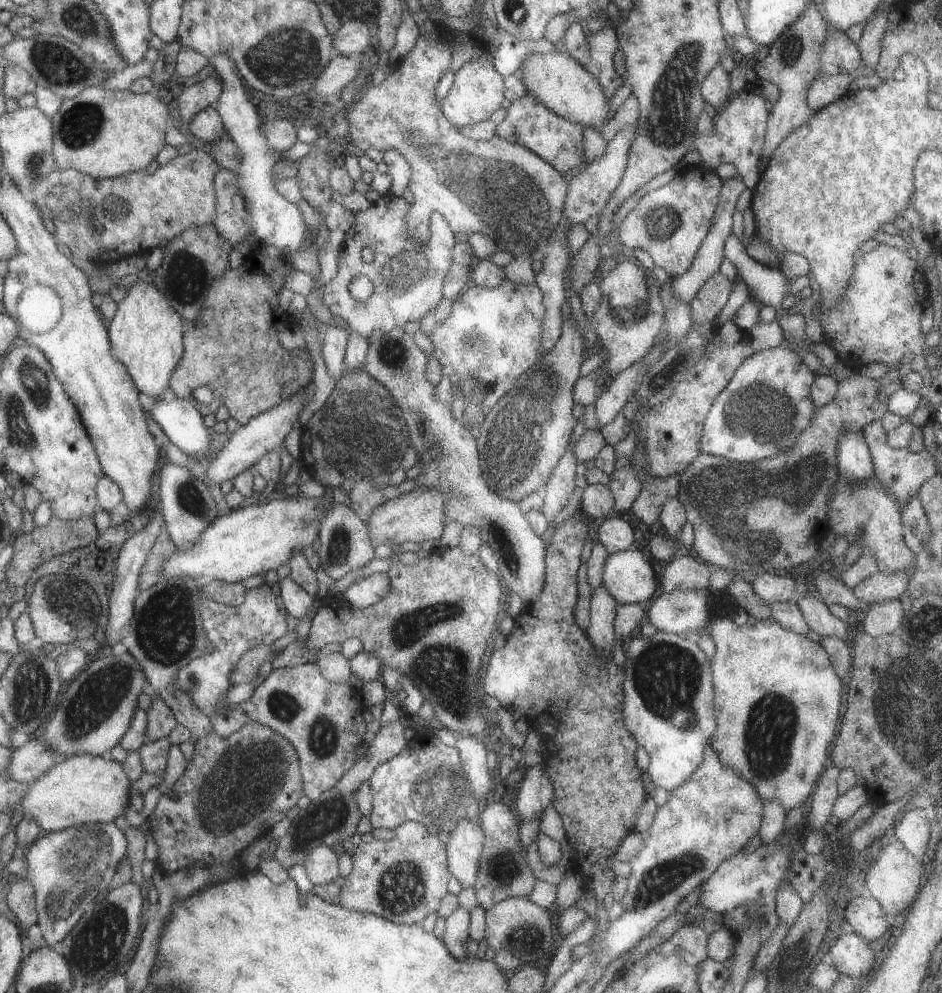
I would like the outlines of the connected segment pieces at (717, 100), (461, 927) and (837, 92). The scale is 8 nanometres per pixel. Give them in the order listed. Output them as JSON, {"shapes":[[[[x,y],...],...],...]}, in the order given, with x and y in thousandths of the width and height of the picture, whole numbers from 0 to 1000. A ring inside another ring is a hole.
{"shapes":[[[[763,64],[757,66],[757,70],[753,70],[753,75],[748,75],[748,79],[744,81],[742,93],[746,103],[763,113],[776,99],[774,75]]],[[[485,912],[475,924],[472,924],[472,939],[468,949],[472,951],[472,955],[487,967],[487,965],[496,965],[494,959],[494,949],[498,945],[496,941],[496,933],[498,933],[498,916],[492,912]]],[[[906,70],[903,77],[895,77],[895,75],[886,75],[886,77],[874,77],[874,79],[867,79],[859,91],[857,91],[857,107],[861,111],[872,111],[876,107],[880,107],[884,101],[893,99],[895,95],[899,95],[899,83],[901,81],[908,81],[912,79],[914,73],[912,70]]]]}

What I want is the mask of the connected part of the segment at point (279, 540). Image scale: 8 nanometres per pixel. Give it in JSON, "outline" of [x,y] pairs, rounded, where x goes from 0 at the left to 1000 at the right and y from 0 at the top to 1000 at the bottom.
{"outline":[[[337,499],[337,502],[296,502],[296,504],[279,504],[269,506],[269,510],[256,510],[252,514],[245,514],[241,518],[232,518],[232,522],[224,524],[218,534],[213,534],[209,546],[205,546],[196,554],[184,554],[182,560],[171,568],[171,584],[177,582],[201,582],[209,586],[218,584],[235,584],[241,588],[258,586],[266,580],[281,580],[283,574],[294,574],[296,570],[305,570],[307,560],[311,554],[324,554],[326,550],[332,550],[332,544],[339,540],[337,532],[345,516],[351,512],[354,502]]]}

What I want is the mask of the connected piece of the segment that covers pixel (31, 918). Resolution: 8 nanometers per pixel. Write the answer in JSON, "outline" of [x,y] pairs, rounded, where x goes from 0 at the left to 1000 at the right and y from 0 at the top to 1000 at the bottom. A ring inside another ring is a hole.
{"outline":[[[14,886],[12,894],[7,898],[7,914],[14,918],[20,931],[20,939],[29,939],[31,933],[39,931],[39,918],[37,918],[37,902],[35,894],[29,886]]]}

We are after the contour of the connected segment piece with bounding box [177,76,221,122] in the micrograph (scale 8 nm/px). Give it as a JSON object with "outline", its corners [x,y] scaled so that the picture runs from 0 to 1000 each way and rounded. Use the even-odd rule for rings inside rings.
{"outline":[[[220,77],[218,81],[213,81],[205,87],[199,87],[188,97],[188,109],[190,109],[192,121],[201,123],[205,115],[224,107],[232,95],[235,95],[235,81],[228,81],[226,77]]]}

